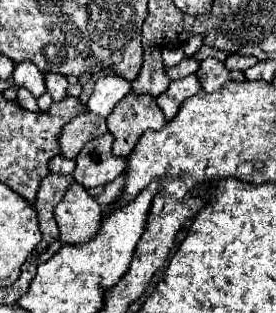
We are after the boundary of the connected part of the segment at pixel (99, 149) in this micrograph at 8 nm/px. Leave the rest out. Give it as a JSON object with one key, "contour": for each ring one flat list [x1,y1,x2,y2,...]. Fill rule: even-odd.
{"contour":[[105,133,89,141,89,145,85,145,81,153,77,155,75,159,77,167,75,167,73,177,85,189,105,185,113,181,117,175,125,173,127,159,115,157,111,151,111,145,113,145,113,135]]}

